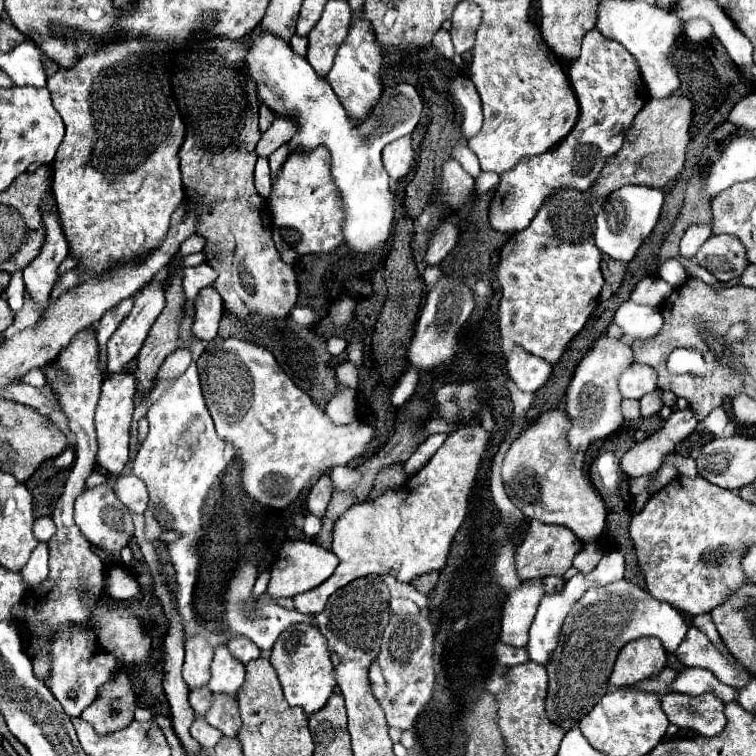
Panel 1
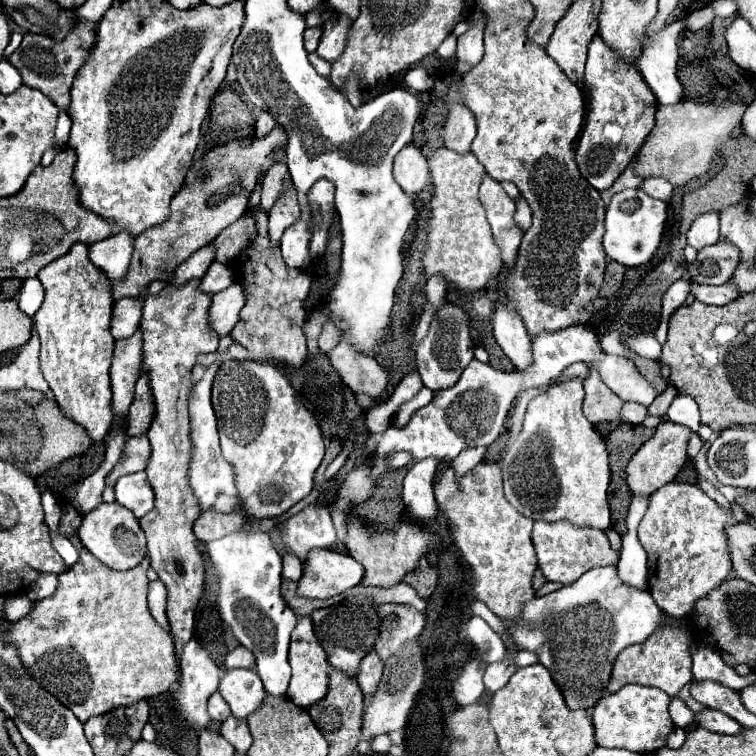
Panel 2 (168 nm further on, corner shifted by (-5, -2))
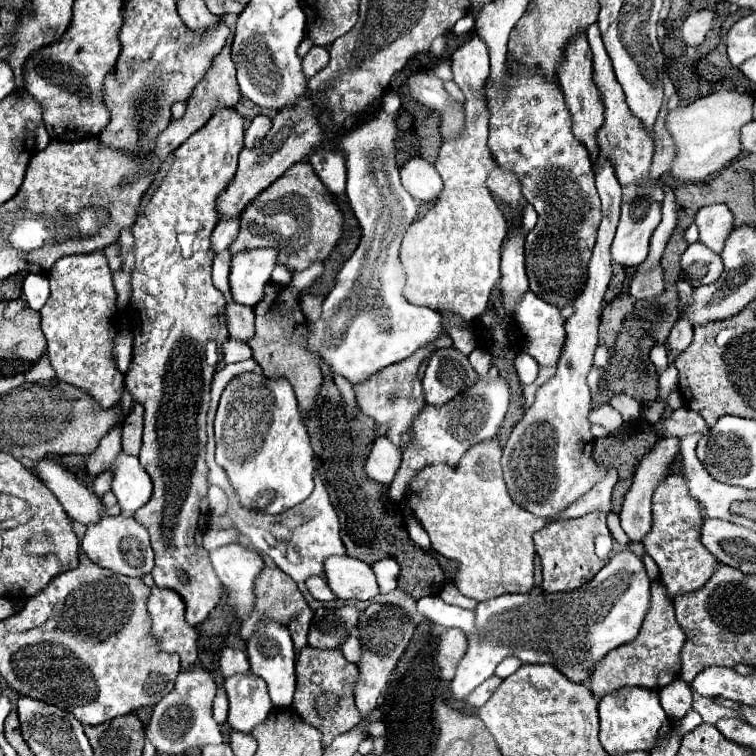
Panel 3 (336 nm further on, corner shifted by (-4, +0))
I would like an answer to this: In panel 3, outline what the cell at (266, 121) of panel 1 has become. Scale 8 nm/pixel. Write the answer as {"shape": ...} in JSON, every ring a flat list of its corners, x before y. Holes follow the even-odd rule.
{"shape":[[257,115,245,131,245,147,247,149,257,147,263,141,263,137,269,133,269,129,271,129,271,119,267,115]]}

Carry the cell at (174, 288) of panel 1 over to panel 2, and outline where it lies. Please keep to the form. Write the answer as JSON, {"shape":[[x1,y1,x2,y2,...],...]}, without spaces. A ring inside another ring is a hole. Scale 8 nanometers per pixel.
{"shape":[[140,375,136,383,136,395,128,409,128,435,142,435,148,431,152,415,154,415,154,399,148,389,148,375]]}

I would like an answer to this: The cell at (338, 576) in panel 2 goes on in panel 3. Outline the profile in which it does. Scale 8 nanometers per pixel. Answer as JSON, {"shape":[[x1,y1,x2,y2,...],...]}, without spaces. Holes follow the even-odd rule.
{"shape":[[349,555,329,557,325,561,325,577,339,599,371,601,375,595,379,595,375,573,371,565,363,563,361,559]]}

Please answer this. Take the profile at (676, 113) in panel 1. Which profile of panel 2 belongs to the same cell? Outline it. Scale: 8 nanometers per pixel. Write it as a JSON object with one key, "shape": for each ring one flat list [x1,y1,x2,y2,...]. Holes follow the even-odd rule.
{"shape":[[680,101,676,105,658,107,656,125,632,163,634,173,642,179,662,177,674,187,688,183,692,177,704,175,710,169,712,161,718,157,716,153,718,139,722,141,730,133,738,131,744,109,746,105,730,101,724,101,720,109,716,109,714,105,700,105,694,101]]}

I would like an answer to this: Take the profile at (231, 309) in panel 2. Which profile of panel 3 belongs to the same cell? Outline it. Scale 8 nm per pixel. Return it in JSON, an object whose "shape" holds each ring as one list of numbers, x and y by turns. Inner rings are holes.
{"shape":[[245,249,245,253,233,255,229,281,237,303,253,307,263,299,265,285,271,281,275,259,275,249]]}

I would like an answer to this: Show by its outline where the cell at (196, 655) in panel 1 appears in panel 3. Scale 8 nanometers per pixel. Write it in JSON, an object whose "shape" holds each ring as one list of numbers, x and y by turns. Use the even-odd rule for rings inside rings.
{"shape":[[199,665,185,673,179,673,175,689,153,707,151,723,145,729,147,739,159,751,159,755,185,755,191,749,203,749,205,745,223,743,219,723,213,719,211,705,215,699,215,681]]}

